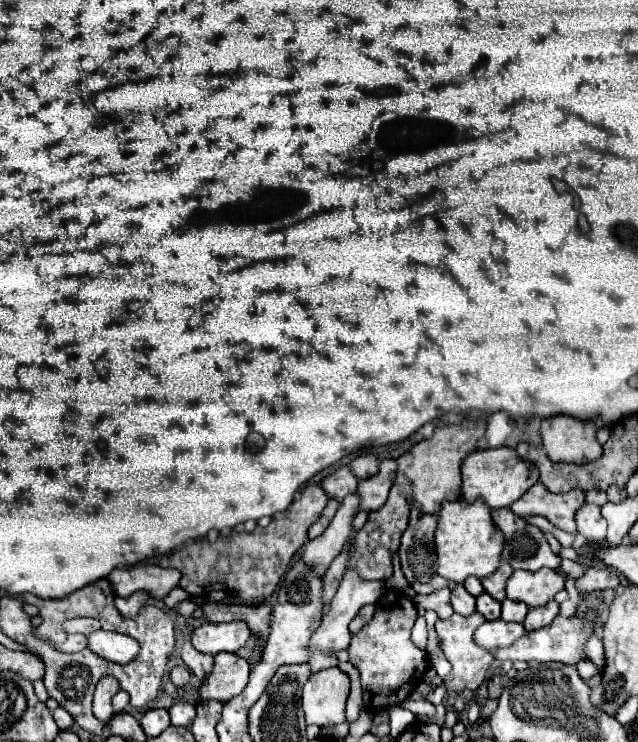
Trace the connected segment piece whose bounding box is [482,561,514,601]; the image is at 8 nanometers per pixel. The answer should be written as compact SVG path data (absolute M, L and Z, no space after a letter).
M502 561L494 575L482 579L484 591L486 591L490 597L494 597L496 601L504 601L504 599L506 599L506 581L508 581L508 577L512 575L512 571L514 571L514 569L512 569L506 561Z

